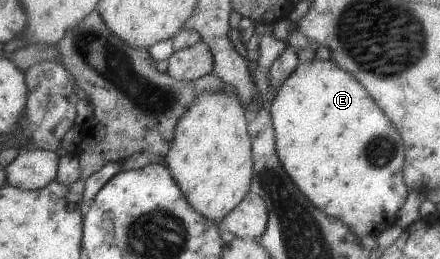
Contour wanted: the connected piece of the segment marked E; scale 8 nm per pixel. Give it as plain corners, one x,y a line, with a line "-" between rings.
316,59
305,62
299,61
289,77
278,87
273,99
266,102
266,106
270,112
274,129
274,146
279,163
291,178
294,186
306,197
309,203
321,210
324,215
339,219
359,239
367,235
377,237
381,231
395,225
397,210
404,204
409,190
402,178
404,147
395,126
386,118
379,106
370,98
367,90
353,77
353,74
342,70
330,59
324,61

